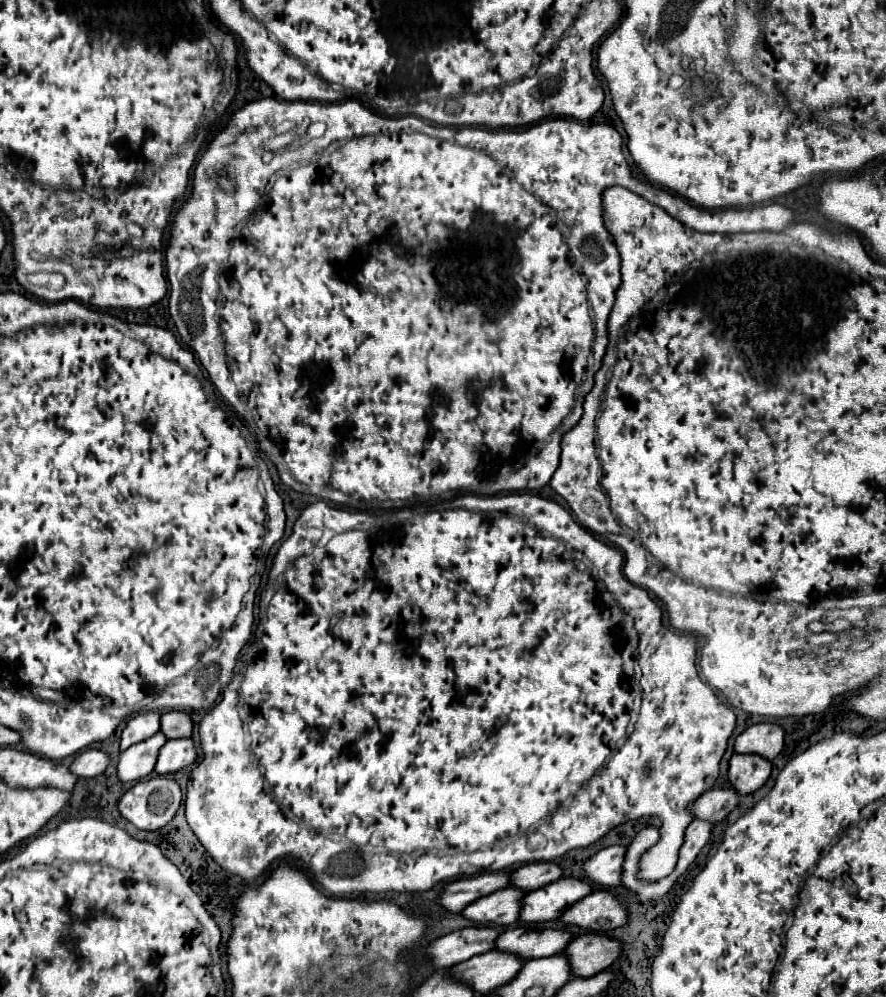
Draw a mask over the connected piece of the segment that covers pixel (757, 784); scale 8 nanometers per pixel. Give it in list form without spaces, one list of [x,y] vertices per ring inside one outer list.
[[[733,754],[729,760],[729,782],[739,794],[751,794],[765,784],[771,764],[755,754]]]

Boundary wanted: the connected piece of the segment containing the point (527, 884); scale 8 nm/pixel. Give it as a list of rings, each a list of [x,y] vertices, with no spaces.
[[[531,862],[525,864],[521,868],[517,868],[515,872],[511,872],[509,876],[509,886],[511,888],[519,888],[523,892],[531,892],[537,888],[543,888],[545,884],[559,880],[561,878],[561,868],[553,862],[545,864],[545,862]]]

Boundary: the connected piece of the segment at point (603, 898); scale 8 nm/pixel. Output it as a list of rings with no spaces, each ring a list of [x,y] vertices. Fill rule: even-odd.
[[[595,890],[569,906],[559,916],[559,922],[591,932],[607,932],[617,926],[623,926],[627,922],[627,912],[615,896],[611,896],[609,892]]]

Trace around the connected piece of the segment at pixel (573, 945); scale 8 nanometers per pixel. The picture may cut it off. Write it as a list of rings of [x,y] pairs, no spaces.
[[[599,934],[575,936],[561,952],[575,978],[591,978],[607,970],[619,956],[621,942]]]

